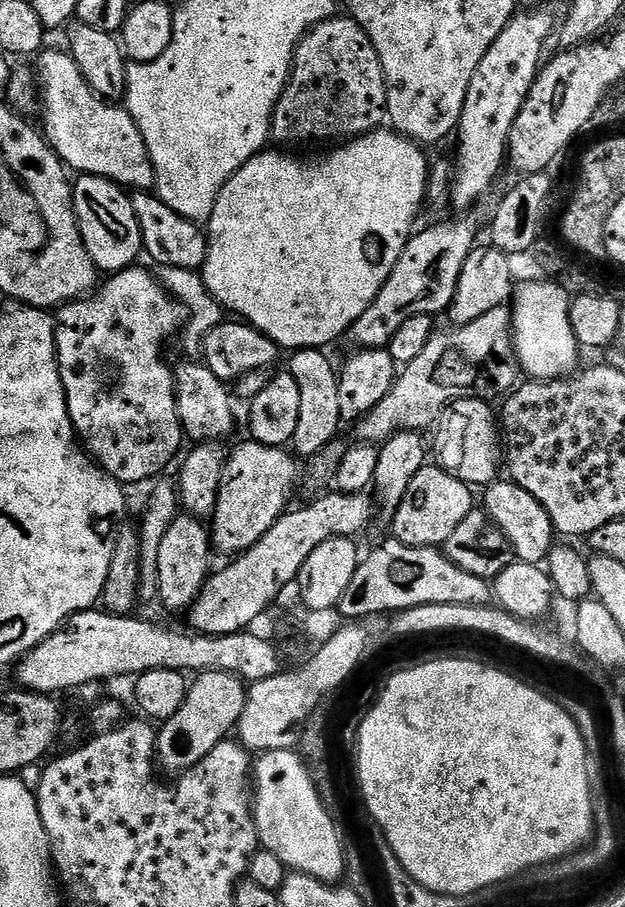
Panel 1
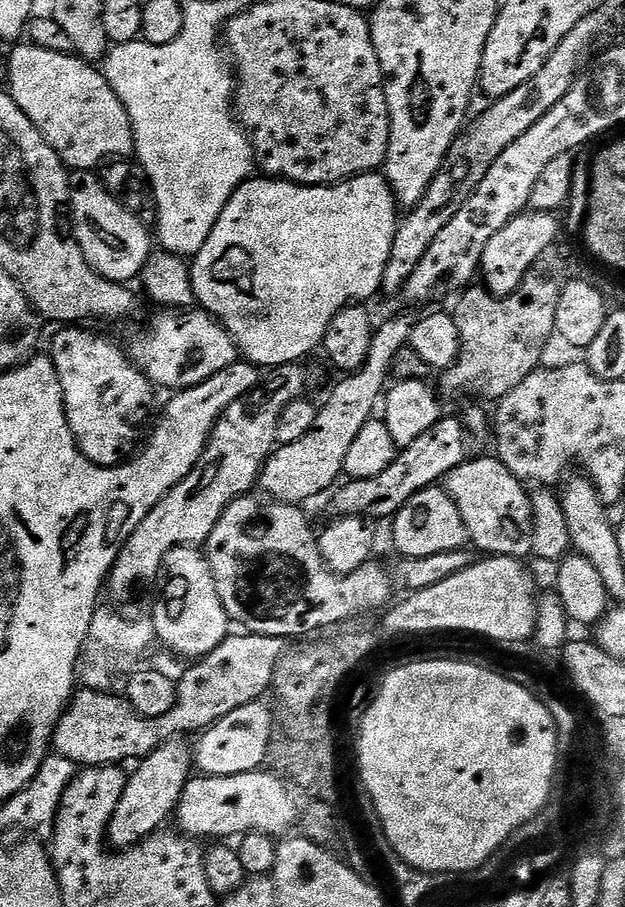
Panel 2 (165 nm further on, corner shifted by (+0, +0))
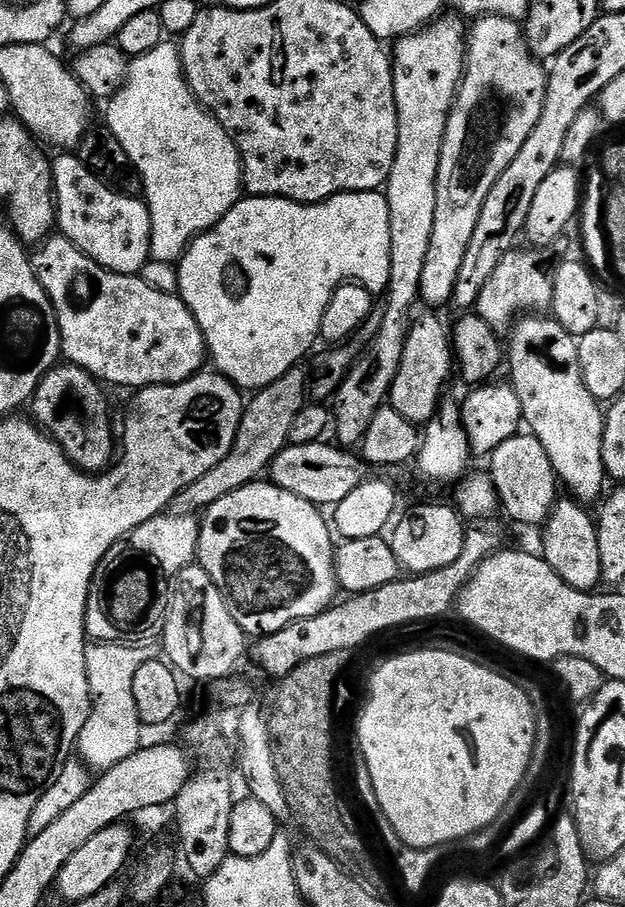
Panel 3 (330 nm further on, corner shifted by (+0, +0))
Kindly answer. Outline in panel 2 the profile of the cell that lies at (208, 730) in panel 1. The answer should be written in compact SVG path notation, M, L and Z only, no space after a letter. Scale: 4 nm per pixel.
M177 738L166 742L162 746L158 746L158 750L154 750L149 756L144 757L135 765L136 769L130 772L125 779L124 789L118 798L118 806L114 806L114 814L108 823L108 839L107 843L113 849L123 850L132 848L136 844L142 843L147 836L153 836L156 832L161 831L165 827L164 824L173 819L176 808L180 804L182 798L182 790L188 784L190 777L194 772L194 752L191 747L188 748L183 739Z

